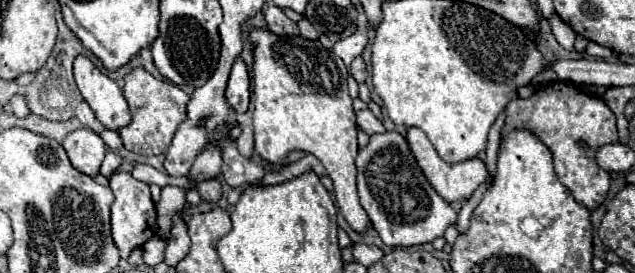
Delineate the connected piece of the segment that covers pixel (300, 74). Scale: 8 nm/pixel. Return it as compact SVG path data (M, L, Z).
M252 28L248 42L254 48L254 150L266 162L282 162L292 150L314 154L334 182L334 196L342 216L356 232L364 232L370 220L356 192L354 158L358 142L346 84L348 68L342 58L326 50L318 40L276 36L268 28Z

